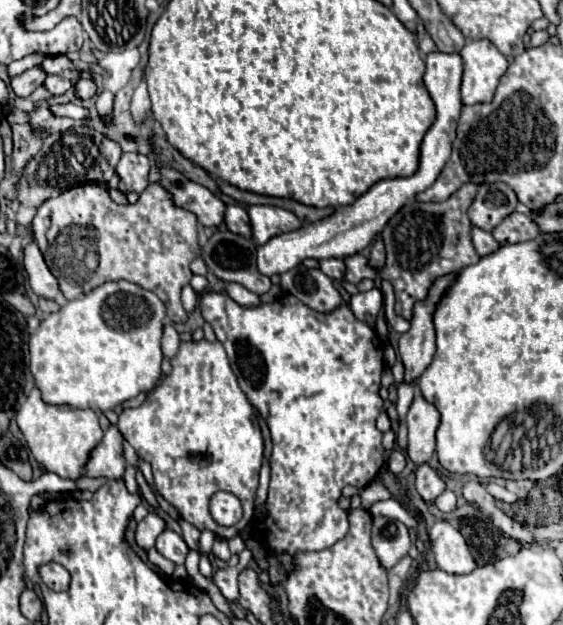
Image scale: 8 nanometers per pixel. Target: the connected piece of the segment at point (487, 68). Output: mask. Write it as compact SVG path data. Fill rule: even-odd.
M482 38L468 42L462 50L464 76L462 76L462 102L486 104L494 98L498 80L508 70L508 60L496 46Z

